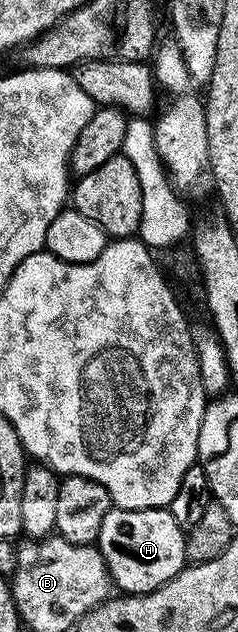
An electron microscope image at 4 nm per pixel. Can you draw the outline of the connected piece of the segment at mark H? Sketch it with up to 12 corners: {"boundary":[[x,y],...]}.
{"boundary":[[110,508],[95,542],[122,594],[185,568],[163,509]]}

